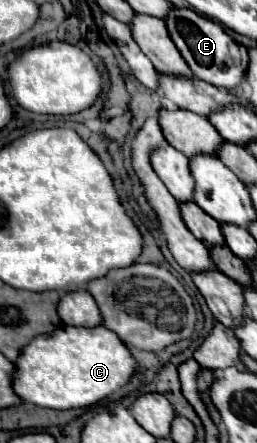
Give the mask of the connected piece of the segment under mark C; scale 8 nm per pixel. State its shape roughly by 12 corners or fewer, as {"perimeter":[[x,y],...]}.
{"perimeter":[[62,326],[16,360],[16,394],[88,408],[138,372],[104,326]]}

